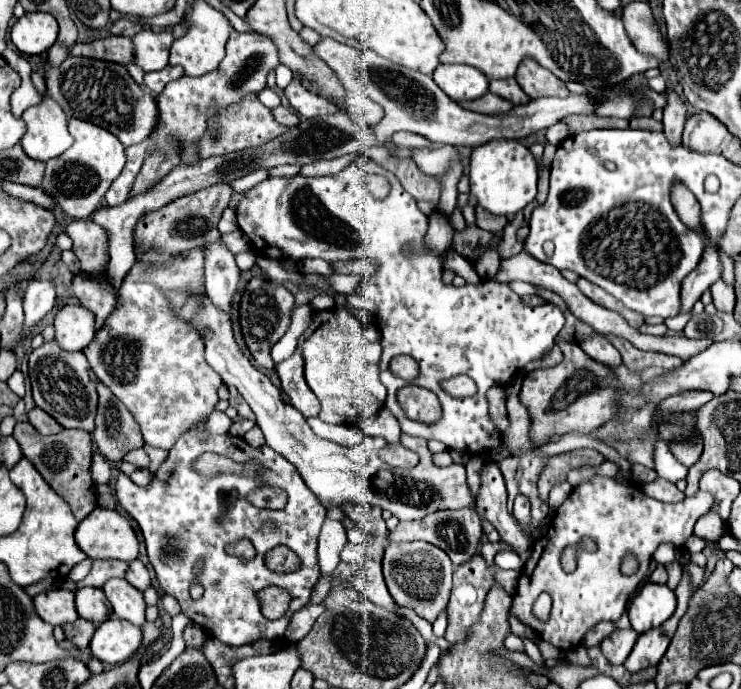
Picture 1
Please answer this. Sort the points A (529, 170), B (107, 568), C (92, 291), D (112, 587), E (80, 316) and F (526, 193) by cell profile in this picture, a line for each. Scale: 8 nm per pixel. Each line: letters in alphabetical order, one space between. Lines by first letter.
A F
B
C
D
E

